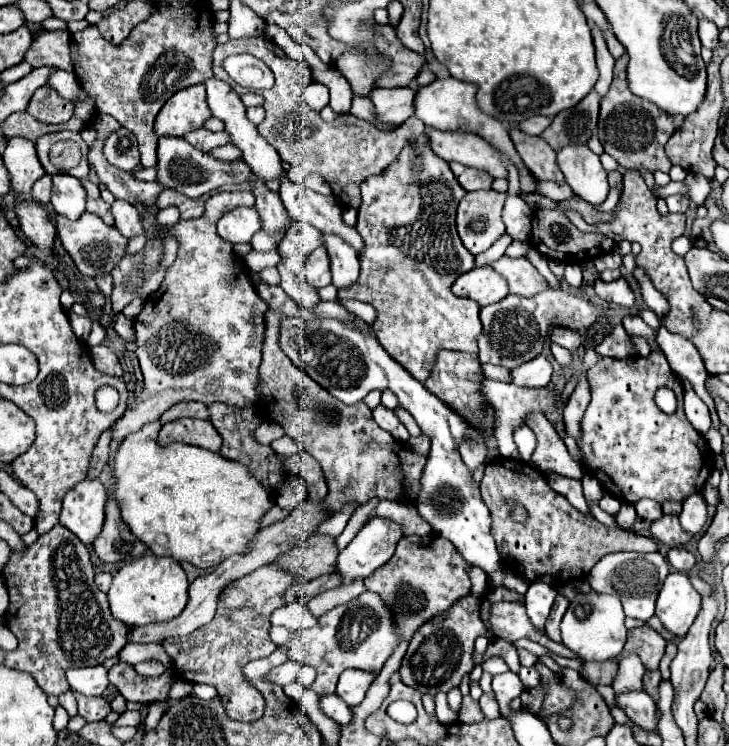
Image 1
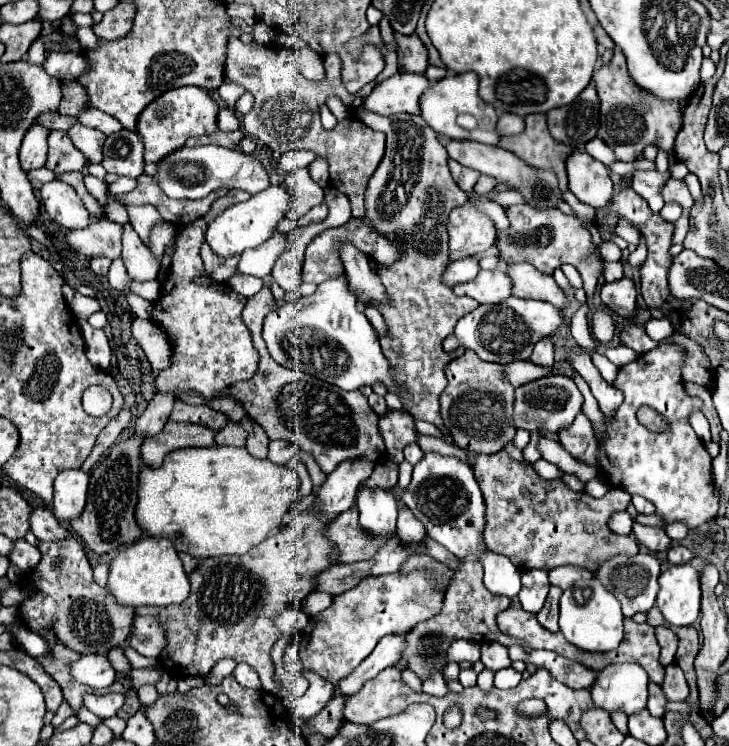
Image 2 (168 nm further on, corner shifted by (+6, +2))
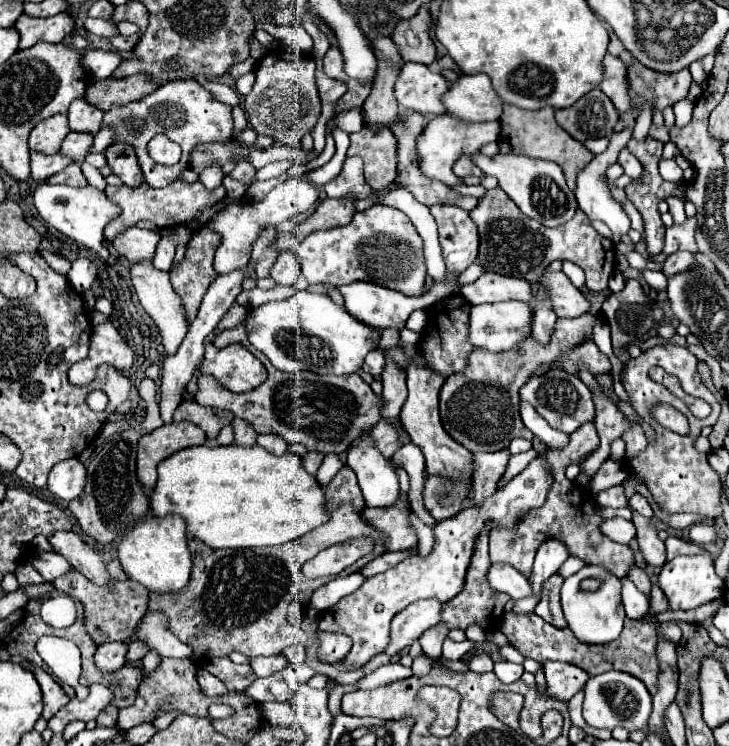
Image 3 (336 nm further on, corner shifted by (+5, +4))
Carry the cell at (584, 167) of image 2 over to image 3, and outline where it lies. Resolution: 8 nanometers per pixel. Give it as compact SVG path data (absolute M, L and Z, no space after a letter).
M623 130L623 132L615 134L613 140L611 140L611 144L609 144L609 148L607 148L603 154L595 156L595 158L579 172L579 176L577 176L577 188L575 188L575 196L577 196L579 208L581 208L589 218L603 220L603 222L611 228L611 232L613 232L613 242L619 242L621 236L625 236L625 234L629 232L629 218L627 218L627 214L623 212L623 208L613 200L613 196L611 196L611 192L609 192L609 186L607 186L607 176L605 176L605 172L607 172L607 168L609 168L611 164L617 162L619 152L625 148L625 144L629 142L629 138L631 138L631 130Z

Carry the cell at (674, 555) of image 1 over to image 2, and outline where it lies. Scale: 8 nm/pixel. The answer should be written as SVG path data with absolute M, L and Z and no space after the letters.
M674 546L668 550L668 562L670 564L686 564L694 558L694 552L684 546Z

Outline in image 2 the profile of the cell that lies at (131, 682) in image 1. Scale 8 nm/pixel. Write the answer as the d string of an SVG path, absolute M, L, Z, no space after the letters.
M120 646L114 648L114 650L110 650L108 658L110 658L112 666L116 666L116 670L120 674L128 674L130 672L130 662L128 662L128 658L126 658L126 654L124 654L124 650Z

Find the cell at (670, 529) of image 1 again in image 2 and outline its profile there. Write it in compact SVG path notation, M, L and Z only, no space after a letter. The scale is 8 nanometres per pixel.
M634 524L634 536L636 540L646 546L650 552L664 552L670 548L670 538L666 536L666 532L658 526L642 526L642 524Z

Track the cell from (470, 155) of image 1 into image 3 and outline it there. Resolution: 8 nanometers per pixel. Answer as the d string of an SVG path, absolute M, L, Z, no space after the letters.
M481 152L471 156L475 166L487 176L495 176L499 186L509 194L509 198L521 208L521 212L545 226L561 226L573 218L577 210L575 194L567 188L561 168L549 160L535 160L519 154L495 154L483 156Z

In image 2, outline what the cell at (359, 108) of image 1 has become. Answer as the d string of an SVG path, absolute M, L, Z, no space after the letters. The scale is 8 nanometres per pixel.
M364 112L360 120L386 134L384 160L370 178L366 190L366 218L376 230L380 230L380 234L392 238L402 252L400 260L392 266L376 266L390 296L388 304L376 306L390 328L390 336L380 338L380 346L386 350L382 354L390 362L394 382L404 386L400 396L406 410L410 410L416 420L432 422L448 434L448 428L440 418L438 396L446 388L446 364L462 356L464 348L448 354L442 348L442 340L454 332L456 322L462 316L478 308L478 302L466 296L456 296L452 290L440 286L440 274L444 272L444 266L448 266L448 214L452 208L468 202L468 198L450 176L448 154L440 136L422 116L380 116Z

